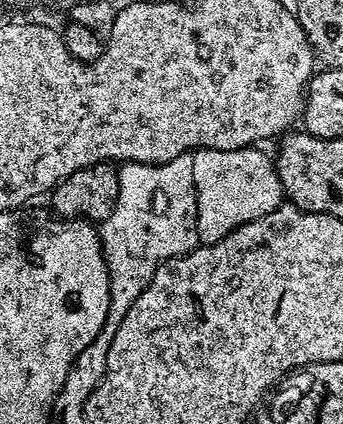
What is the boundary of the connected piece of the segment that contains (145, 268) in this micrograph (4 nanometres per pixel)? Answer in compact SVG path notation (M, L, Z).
M187 153L167 163L123 163L118 167L118 196L112 213L100 223L102 256L110 271L108 317L100 325L100 333L72 361L68 377L54 399L54 407L64 403L88 401L96 385L104 377L108 349L112 337L124 321L124 313L132 309L134 299L144 293L152 281L154 270L167 259L185 255L199 246L198 194L192 177L193 154Z

